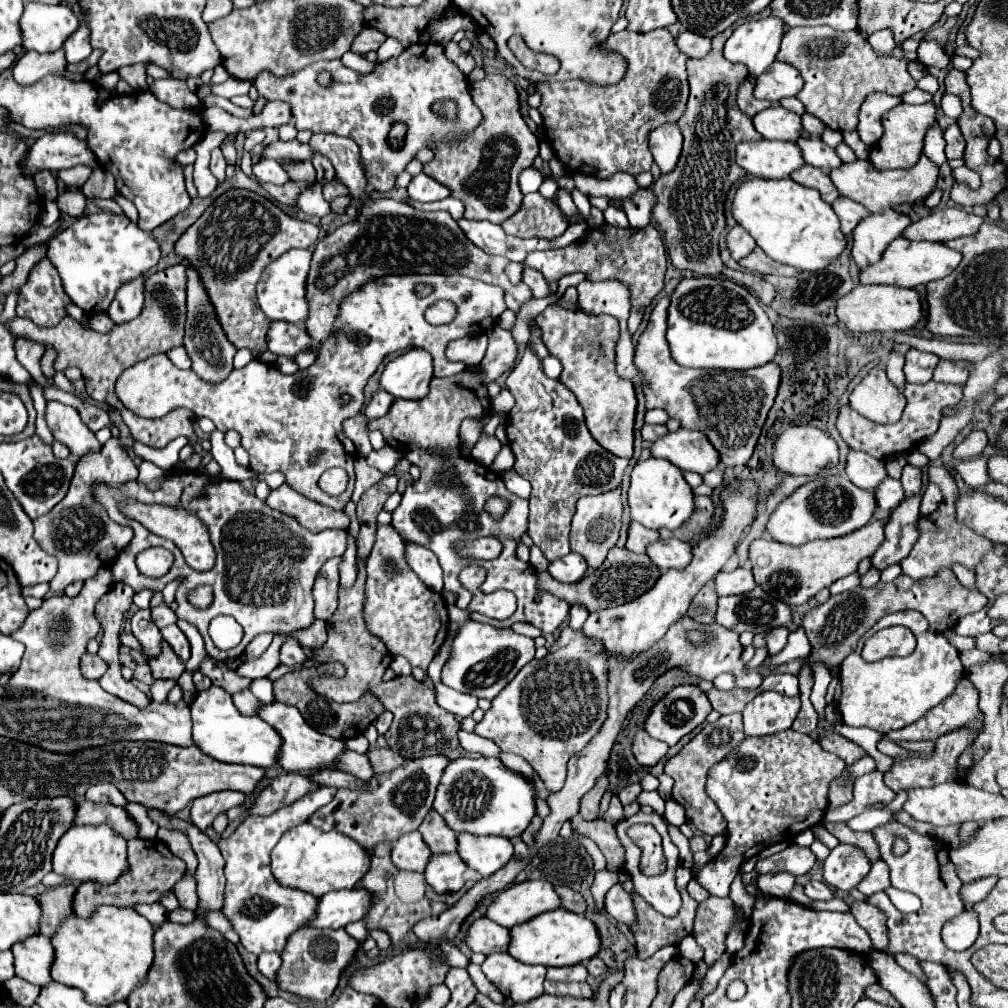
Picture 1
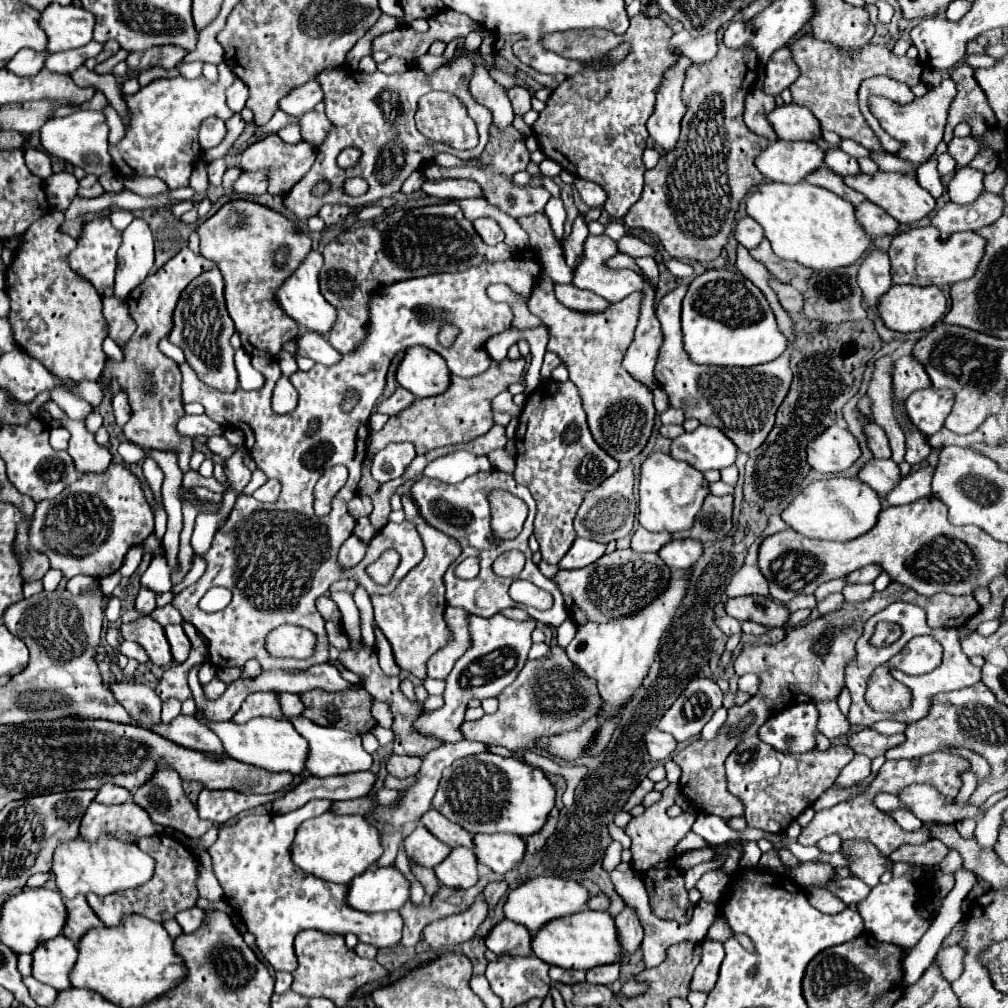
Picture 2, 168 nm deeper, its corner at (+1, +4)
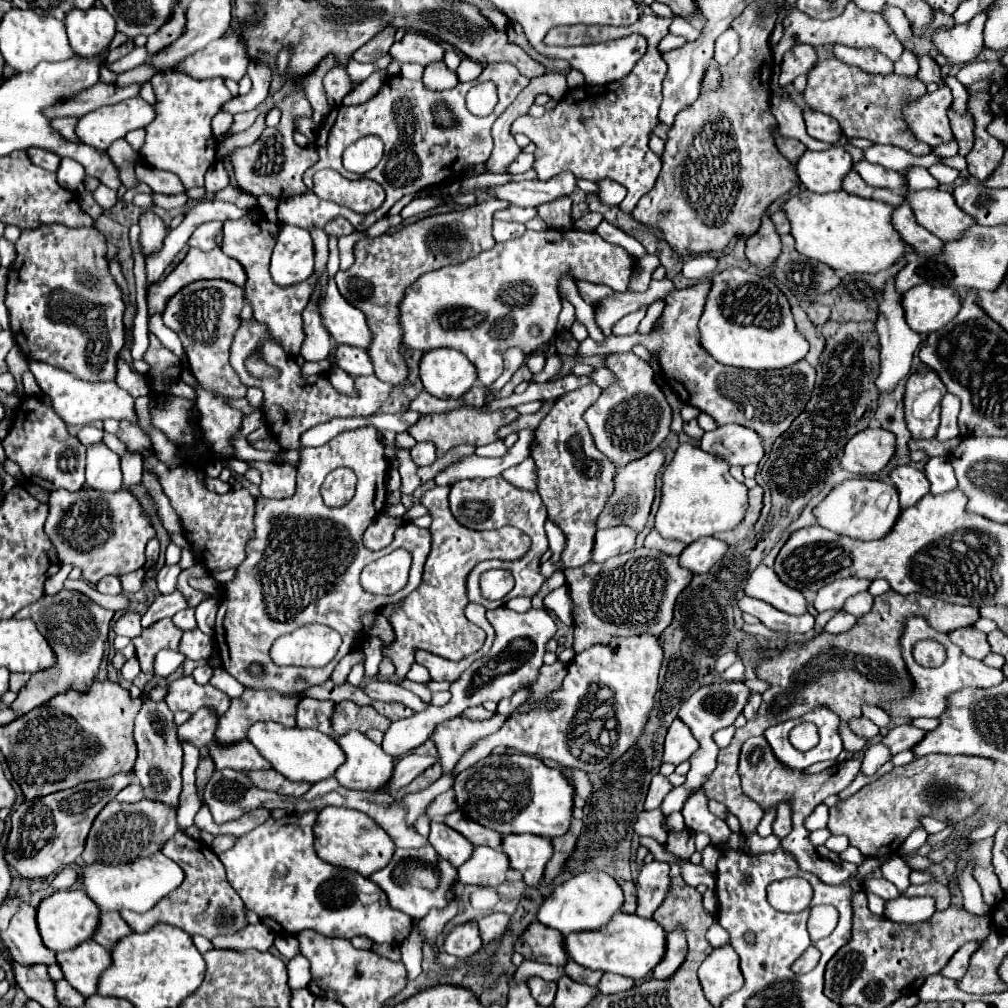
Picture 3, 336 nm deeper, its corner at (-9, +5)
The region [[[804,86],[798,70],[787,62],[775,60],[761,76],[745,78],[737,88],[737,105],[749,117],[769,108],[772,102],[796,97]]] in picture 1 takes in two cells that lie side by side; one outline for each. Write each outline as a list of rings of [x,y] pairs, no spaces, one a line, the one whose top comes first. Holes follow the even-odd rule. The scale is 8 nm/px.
[[[775,60],[769,69],[755,78],[754,97],[767,102],[778,102],[786,97],[796,97],[804,86],[798,70],[787,62]]]
[[[753,76],[745,78],[737,88],[737,105],[744,114],[749,117],[755,116],[758,112],[769,108],[771,103],[767,100],[760,100],[754,97],[753,90],[755,87],[755,79]]]

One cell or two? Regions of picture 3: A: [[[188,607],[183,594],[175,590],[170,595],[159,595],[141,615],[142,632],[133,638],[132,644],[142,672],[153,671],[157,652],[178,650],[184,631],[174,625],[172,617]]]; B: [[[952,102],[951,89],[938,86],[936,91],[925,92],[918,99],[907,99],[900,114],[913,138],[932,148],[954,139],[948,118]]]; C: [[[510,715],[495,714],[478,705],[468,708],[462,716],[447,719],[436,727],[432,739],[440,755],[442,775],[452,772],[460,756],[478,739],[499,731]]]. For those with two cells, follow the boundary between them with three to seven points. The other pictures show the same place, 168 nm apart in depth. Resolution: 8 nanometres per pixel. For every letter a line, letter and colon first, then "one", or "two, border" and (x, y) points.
A: two, border (171, 618), (164, 617), (142, 628)
B: one
C: two, border (494, 714), (480, 720), (461, 716)

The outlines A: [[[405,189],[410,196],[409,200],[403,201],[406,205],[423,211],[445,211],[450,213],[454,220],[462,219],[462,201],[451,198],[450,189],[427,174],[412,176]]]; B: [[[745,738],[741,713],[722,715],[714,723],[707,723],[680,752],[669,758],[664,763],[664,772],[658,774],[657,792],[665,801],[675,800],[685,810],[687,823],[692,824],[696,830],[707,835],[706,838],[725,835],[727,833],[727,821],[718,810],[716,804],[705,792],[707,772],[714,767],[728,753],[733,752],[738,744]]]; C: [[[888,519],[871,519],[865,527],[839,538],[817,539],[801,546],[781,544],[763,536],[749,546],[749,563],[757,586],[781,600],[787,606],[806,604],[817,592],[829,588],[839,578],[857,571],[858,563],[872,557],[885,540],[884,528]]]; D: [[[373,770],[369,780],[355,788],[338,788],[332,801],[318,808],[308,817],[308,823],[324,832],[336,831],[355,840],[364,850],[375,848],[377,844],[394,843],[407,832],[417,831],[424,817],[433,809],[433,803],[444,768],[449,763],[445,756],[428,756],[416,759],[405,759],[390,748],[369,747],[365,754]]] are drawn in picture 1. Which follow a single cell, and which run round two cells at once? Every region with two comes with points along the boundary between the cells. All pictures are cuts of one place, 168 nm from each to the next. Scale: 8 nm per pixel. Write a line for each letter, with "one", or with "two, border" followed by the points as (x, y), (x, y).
A: two, border (449, 197), (426, 202), (410, 199)
B: two, border (662, 773), (665, 773), (672, 781), (671, 798)
C: one
D: two, border (405, 759), (390, 771), (374, 774)

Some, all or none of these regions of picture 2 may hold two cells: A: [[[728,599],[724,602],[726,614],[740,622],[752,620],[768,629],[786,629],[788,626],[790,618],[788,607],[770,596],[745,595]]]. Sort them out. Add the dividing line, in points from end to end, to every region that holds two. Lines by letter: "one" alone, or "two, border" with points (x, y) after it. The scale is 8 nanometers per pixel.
A: one

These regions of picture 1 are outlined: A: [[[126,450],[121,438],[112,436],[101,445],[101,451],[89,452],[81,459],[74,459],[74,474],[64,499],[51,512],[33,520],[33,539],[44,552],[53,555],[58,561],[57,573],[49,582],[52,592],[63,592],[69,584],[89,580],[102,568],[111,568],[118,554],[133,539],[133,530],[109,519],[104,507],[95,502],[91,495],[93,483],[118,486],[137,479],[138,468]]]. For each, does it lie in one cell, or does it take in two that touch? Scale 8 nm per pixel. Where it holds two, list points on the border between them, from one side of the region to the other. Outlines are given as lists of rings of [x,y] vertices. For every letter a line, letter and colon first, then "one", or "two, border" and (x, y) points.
A: one

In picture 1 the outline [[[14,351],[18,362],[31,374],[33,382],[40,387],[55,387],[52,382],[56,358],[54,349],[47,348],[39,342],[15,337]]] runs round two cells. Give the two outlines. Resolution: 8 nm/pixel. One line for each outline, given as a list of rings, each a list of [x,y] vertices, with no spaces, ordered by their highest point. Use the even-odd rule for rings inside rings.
[[[15,337],[14,351],[16,359],[31,374],[33,382],[40,385],[40,387],[55,387],[51,379],[43,376],[40,359],[45,352],[45,346],[39,342]]]
[[[45,347],[45,352],[43,353],[43,356],[40,359],[40,365],[43,376],[46,376],[47,379],[52,380],[53,375],[55,373],[55,369],[53,368],[55,358],[56,358],[55,350],[52,348]]]

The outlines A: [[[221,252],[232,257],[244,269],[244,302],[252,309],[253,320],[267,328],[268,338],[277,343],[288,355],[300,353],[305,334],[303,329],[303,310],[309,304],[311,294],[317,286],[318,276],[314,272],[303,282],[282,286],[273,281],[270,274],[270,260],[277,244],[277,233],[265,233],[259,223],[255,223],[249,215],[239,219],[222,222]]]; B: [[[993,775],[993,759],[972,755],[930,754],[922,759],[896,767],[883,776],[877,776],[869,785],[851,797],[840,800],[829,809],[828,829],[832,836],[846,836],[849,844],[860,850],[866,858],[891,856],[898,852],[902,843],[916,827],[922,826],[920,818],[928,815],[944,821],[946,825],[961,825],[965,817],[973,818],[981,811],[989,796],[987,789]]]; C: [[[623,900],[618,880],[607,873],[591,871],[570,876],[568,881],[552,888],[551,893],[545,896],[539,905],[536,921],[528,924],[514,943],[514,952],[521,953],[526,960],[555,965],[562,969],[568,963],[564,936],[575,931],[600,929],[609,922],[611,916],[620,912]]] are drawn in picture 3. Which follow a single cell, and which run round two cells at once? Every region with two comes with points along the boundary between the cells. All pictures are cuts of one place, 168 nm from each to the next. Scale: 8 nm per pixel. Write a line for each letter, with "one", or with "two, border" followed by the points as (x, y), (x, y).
A: one
B: one
C: two, border (536, 921), (538, 920), (546, 926), (558, 930), (563, 936)

